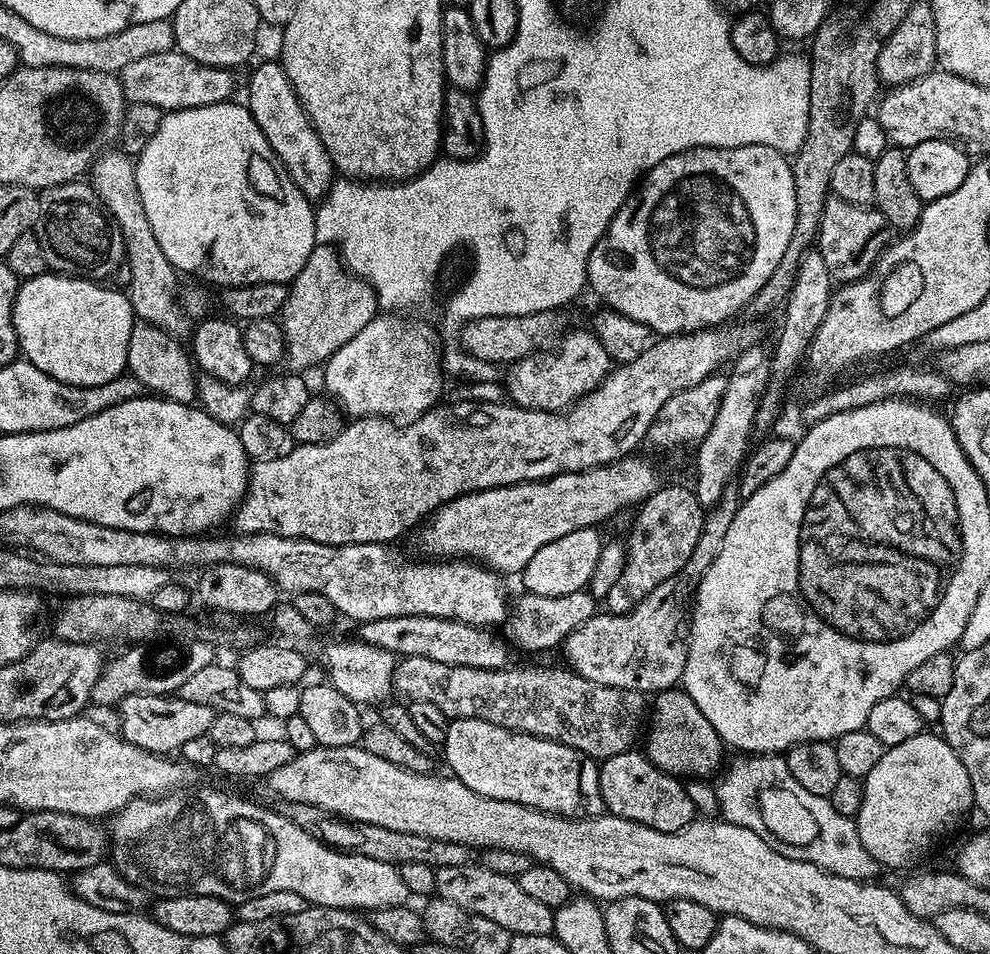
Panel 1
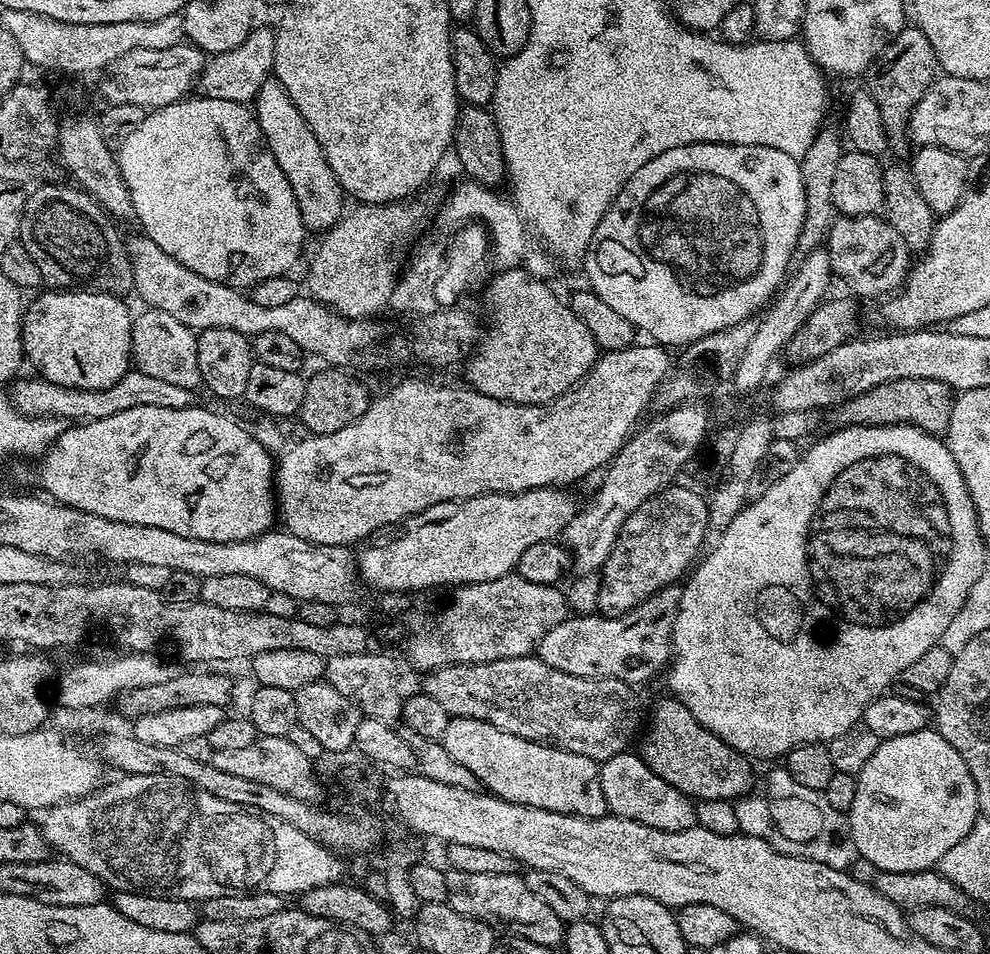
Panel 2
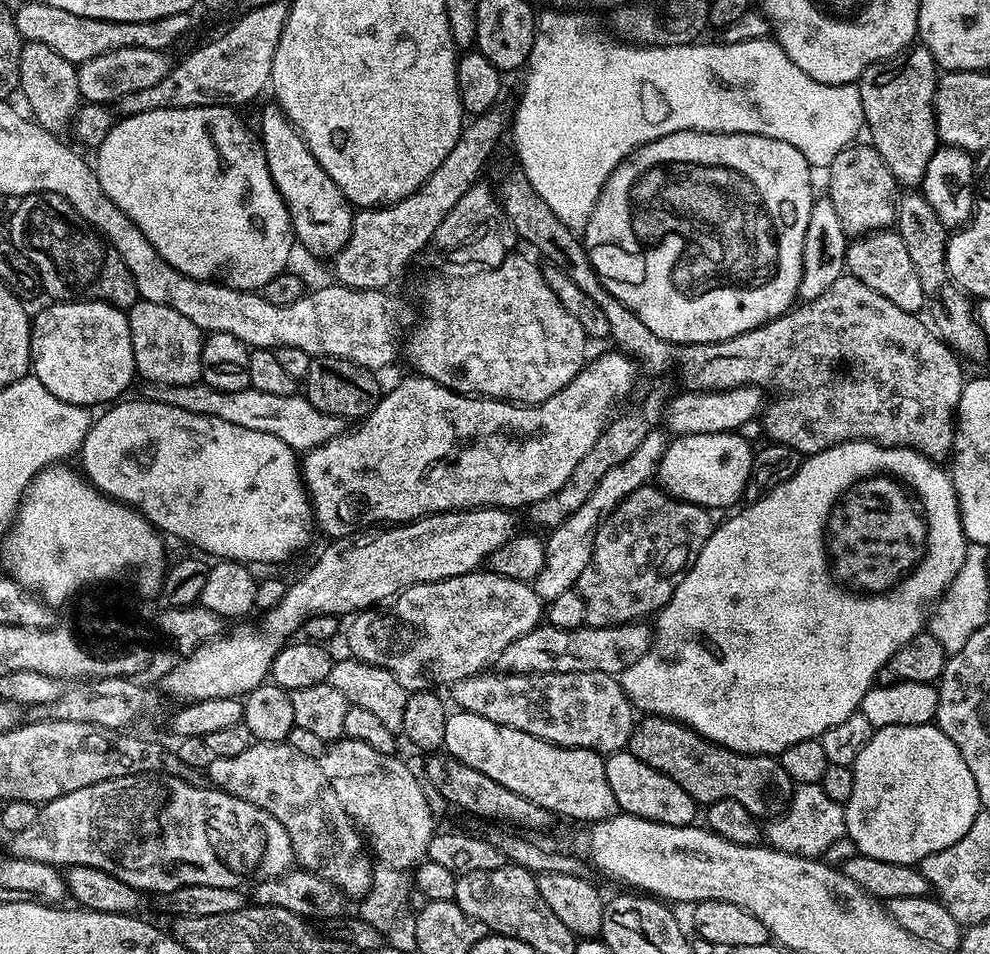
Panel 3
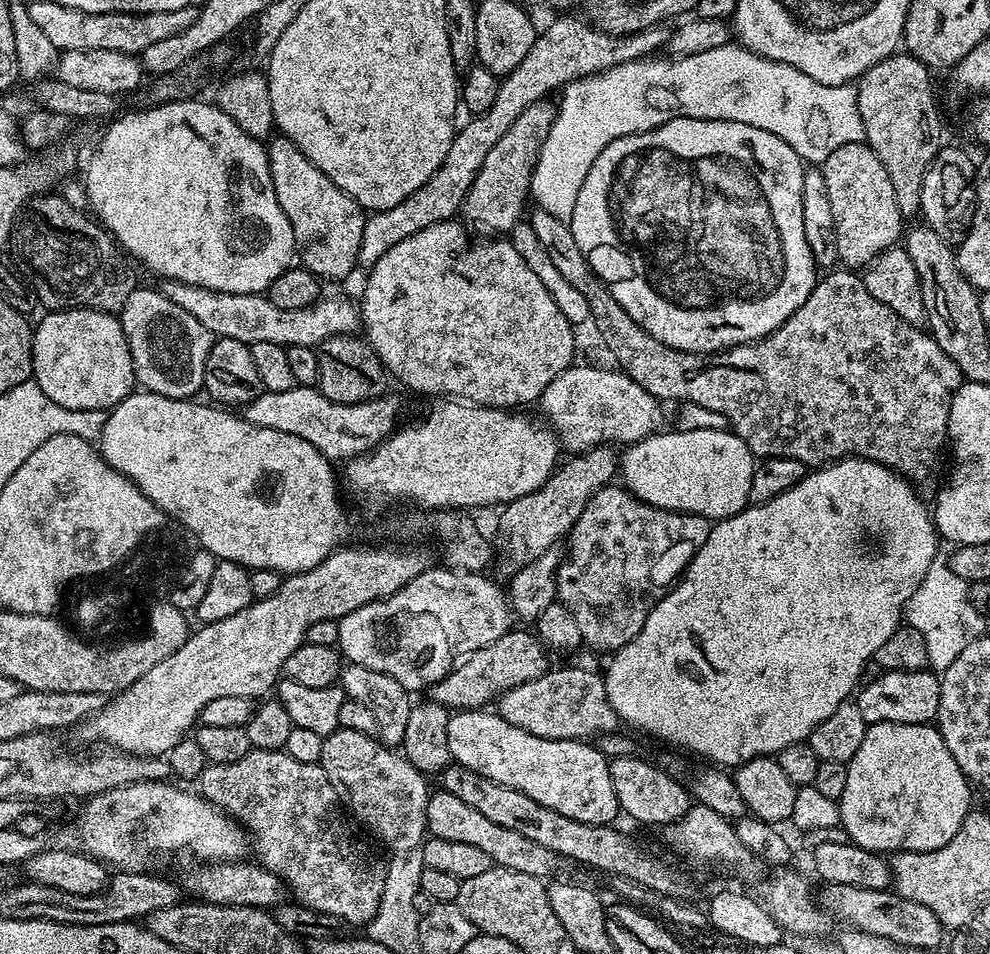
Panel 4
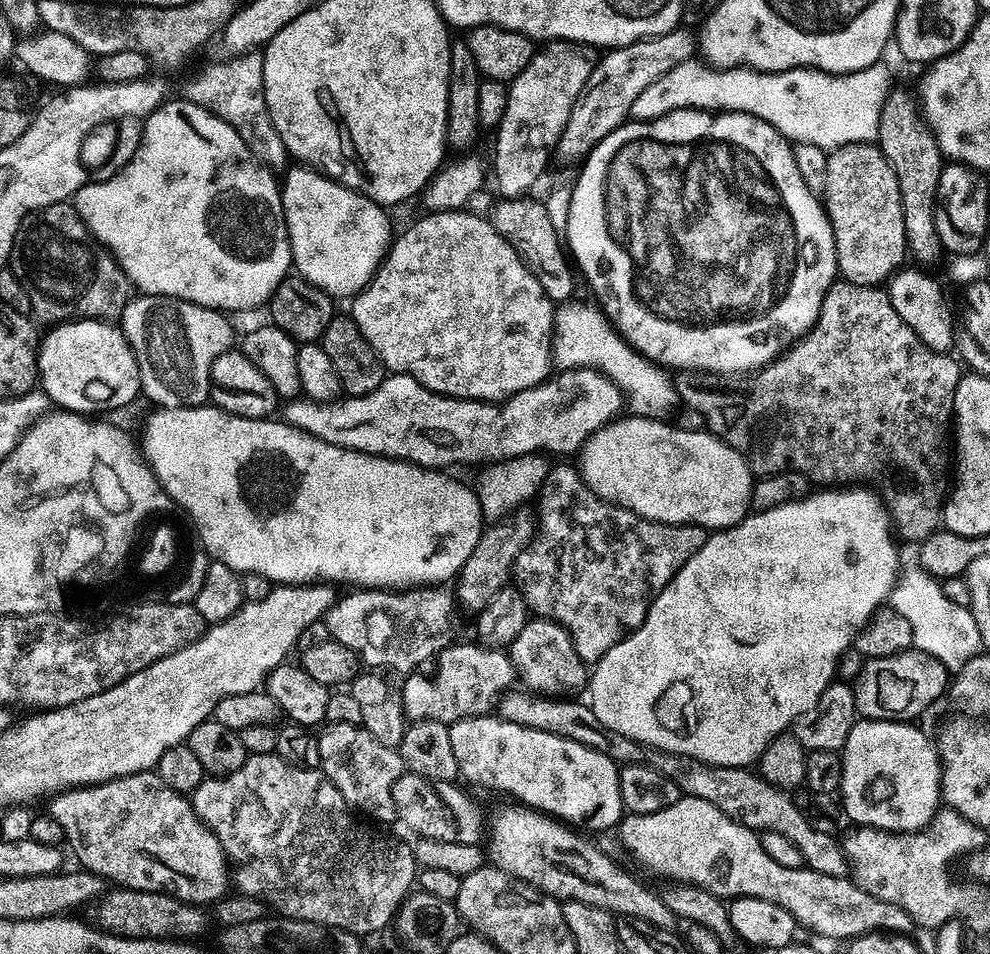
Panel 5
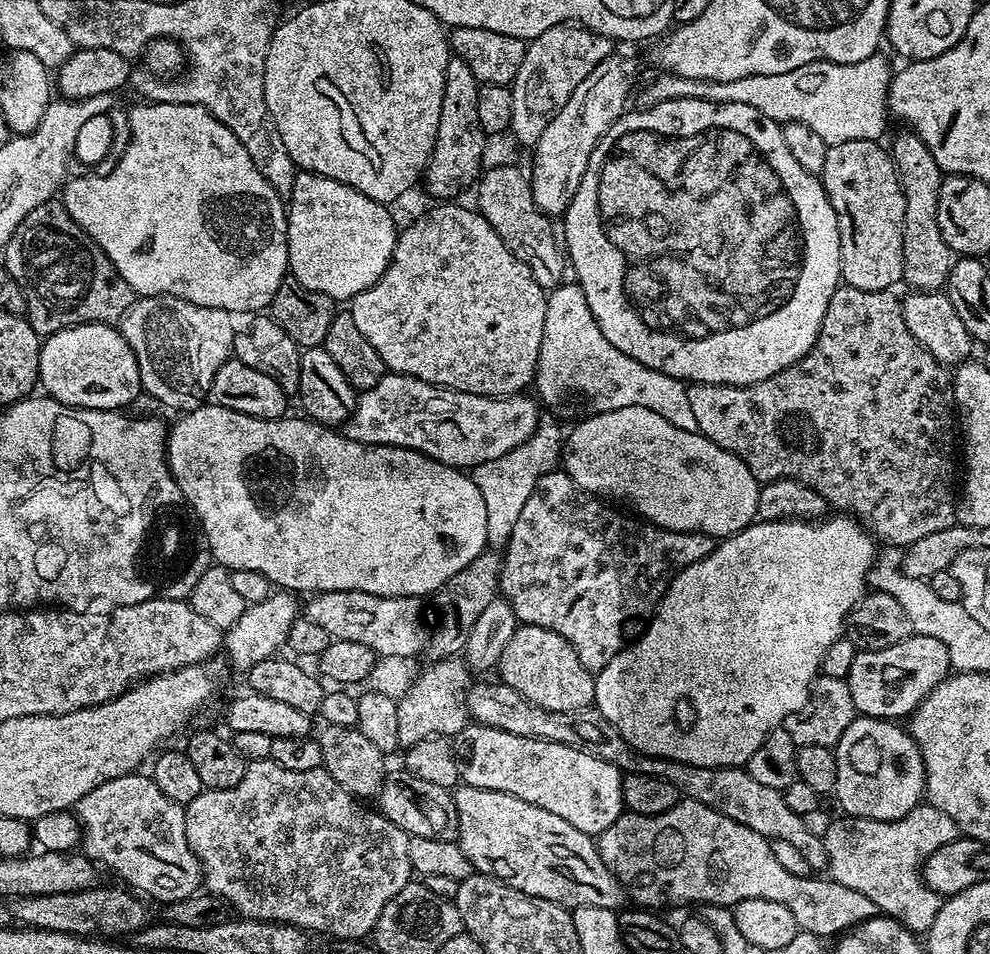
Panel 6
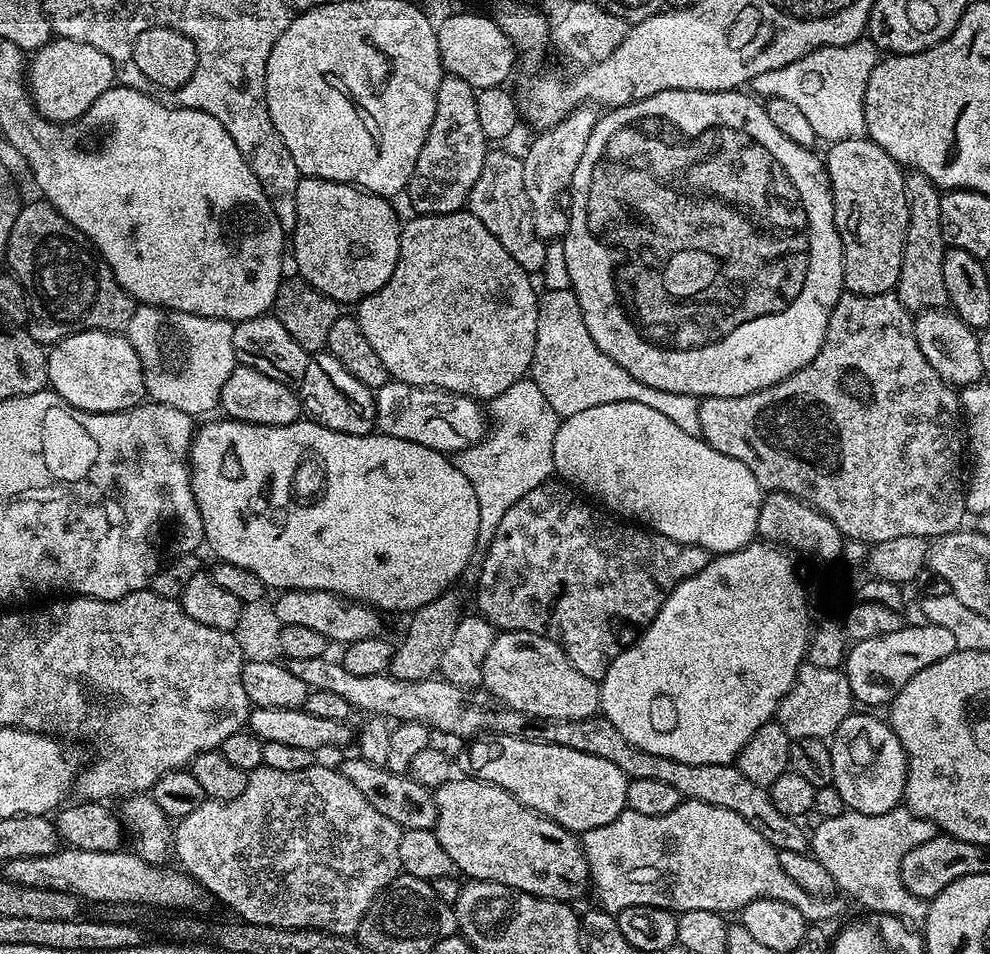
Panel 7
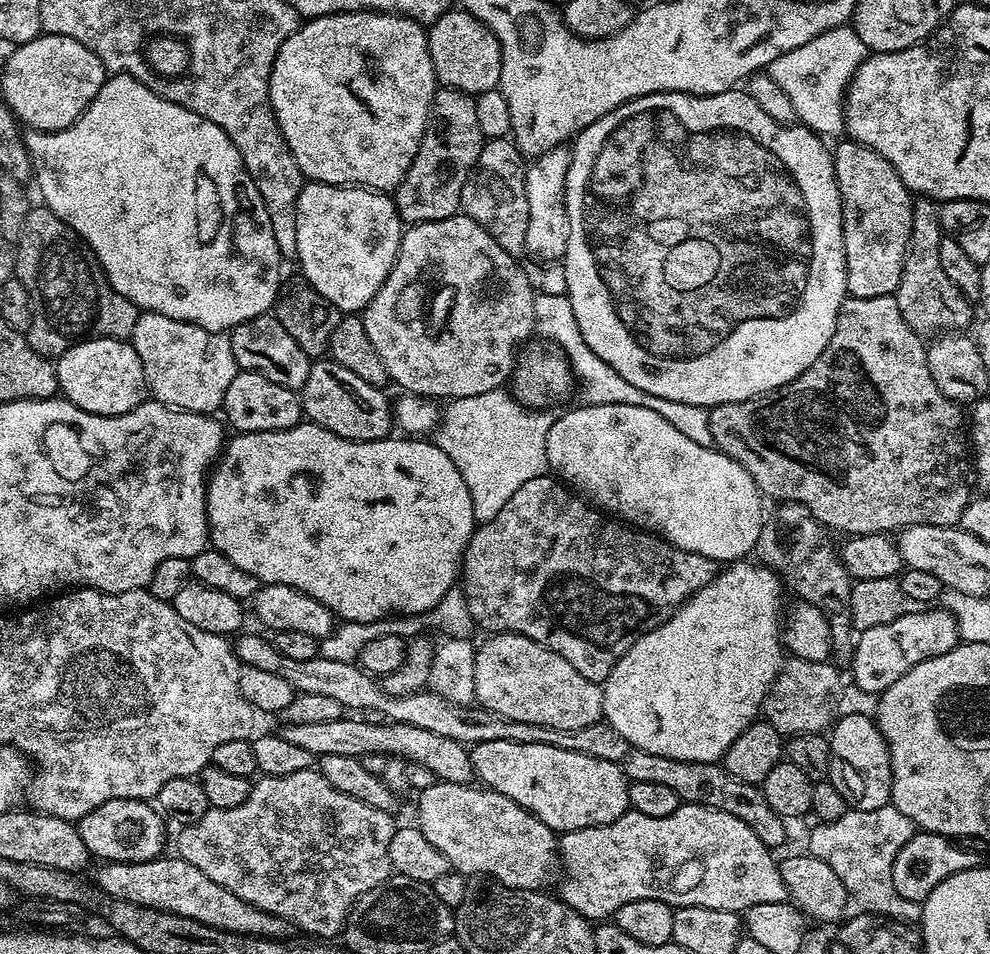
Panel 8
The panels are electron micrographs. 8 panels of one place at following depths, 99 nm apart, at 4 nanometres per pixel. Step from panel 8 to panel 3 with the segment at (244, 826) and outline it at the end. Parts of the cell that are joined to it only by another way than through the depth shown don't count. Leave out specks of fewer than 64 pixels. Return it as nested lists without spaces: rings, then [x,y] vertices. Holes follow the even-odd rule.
[[[254,742],[250,750],[242,750],[242,754],[234,754],[234,758],[212,757],[210,766],[206,770],[206,776],[215,787],[223,792],[229,792],[231,796],[242,798],[278,818],[290,834],[292,854],[295,863],[301,869],[318,874],[326,878],[339,892],[343,892],[349,898],[362,898],[370,890],[371,876],[374,867],[373,857],[366,847],[365,839],[353,824],[351,817],[339,802],[330,786],[330,781],[323,773],[319,760],[307,757],[294,746],[278,742]]]

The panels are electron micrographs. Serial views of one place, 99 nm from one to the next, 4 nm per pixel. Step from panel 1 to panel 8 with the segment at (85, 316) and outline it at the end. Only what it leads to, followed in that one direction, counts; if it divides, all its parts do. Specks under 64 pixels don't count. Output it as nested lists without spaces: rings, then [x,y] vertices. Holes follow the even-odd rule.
[[[83,340],[55,361],[56,379],[61,393],[71,404],[99,416],[121,416],[146,399],[144,371],[131,343],[124,340]]]

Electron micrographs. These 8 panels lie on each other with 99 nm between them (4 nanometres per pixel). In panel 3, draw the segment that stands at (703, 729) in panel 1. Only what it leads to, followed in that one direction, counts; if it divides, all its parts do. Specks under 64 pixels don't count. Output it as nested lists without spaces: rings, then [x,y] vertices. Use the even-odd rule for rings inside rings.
[[[645,715],[641,717],[628,739],[627,751],[634,754],[639,761],[645,762],[651,769],[666,774],[674,782],[690,794],[697,804],[707,806],[721,798],[731,798],[751,812],[758,820],[775,819],[787,807],[794,791],[792,779],[786,774],[779,759],[771,756],[745,756],[743,753],[731,751],[720,744],[712,743],[700,736],[692,728],[676,720],[666,719],[664,716]]]

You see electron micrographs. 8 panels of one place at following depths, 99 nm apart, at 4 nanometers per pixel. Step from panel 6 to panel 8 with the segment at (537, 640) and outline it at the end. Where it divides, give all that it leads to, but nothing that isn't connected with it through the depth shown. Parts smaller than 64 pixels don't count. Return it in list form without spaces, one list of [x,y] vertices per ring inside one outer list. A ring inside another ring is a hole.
[[[498,632],[487,637],[484,645],[476,648],[474,662],[475,703],[481,708],[514,722],[546,726],[554,730],[582,730],[582,726],[601,723],[604,714],[604,690],[590,682],[554,650],[520,636],[516,632]]]

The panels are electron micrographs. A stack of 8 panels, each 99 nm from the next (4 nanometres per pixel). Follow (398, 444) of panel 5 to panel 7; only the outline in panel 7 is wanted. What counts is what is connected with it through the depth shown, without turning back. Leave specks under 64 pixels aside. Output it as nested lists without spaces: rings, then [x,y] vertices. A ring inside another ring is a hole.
[[[394,379],[375,389],[374,395],[376,428],[383,435],[402,438],[406,442],[418,442],[418,446],[445,454],[459,454],[485,437],[485,409],[470,396],[443,392],[440,388],[419,388]]]

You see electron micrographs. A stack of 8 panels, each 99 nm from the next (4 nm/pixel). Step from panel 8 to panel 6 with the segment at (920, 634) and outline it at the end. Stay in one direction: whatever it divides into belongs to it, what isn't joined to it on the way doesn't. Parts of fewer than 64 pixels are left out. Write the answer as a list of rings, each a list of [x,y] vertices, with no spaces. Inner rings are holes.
[[[915,634],[902,642],[894,642],[882,650],[857,651],[848,671],[850,698],[861,716],[876,716],[880,720],[895,721],[896,716],[911,717],[916,707],[950,675],[946,646],[938,638]]]

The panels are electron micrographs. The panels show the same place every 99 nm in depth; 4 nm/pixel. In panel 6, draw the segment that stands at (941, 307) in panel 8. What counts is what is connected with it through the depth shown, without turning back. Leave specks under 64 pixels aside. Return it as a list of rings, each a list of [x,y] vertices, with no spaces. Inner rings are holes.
[[[903,130],[890,143],[890,155],[896,162],[898,182],[904,191],[906,214],[902,226],[902,258],[904,259],[905,285],[917,292],[938,292],[947,285],[948,275],[954,263],[954,253],[946,246],[942,230],[938,230],[938,190],[942,173],[934,154],[911,130]]]

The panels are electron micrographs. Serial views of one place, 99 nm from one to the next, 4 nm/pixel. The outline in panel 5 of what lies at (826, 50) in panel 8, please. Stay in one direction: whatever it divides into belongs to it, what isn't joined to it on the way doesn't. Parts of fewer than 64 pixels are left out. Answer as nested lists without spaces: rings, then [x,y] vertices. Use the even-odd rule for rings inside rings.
[[[694,59],[682,62],[682,66],[674,66],[674,70],[670,70],[666,74],[662,74],[654,82],[650,82],[650,86],[646,86],[646,90],[642,90],[642,94],[638,94],[638,98],[634,98],[634,102],[630,109],[630,116],[633,120],[653,120],[654,118],[665,116],[674,110],[682,110],[683,108],[703,108],[706,112],[714,113],[745,112],[754,118],[762,118],[762,122],[766,122],[770,126],[774,126],[774,130],[778,130],[782,133],[782,135],[784,135],[784,139],[791,142],[793,145],[813,144],[819,148],[831,150],[833,148],[841,148],[847,144],[862,144],[876,140],[882,106],[891,91],[893,82],[892,72],[886,65],[884,65],[884,62],[871,64],[857,72],[847,72],[844,76],[833,76],[830,72],[820,72],[816,68],[791,68],[785,72],[759,72],[753,68],[745,68],[743,66],[738,68],[717,68],[707,62],[701,62],[699,59]]]

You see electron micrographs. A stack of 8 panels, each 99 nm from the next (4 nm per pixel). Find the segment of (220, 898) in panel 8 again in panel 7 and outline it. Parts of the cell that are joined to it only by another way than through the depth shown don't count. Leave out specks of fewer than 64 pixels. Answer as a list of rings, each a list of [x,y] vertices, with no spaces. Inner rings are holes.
[[[61,847],[54,854],[39,856],[38,858],[14,858],[3,861],[3,879],[14,882],[18,886],[34,886],[35,888],[49,888],[59,892],[69,892],[71,896],[87,902],[92,900],[93,905],[110,903],[140,903],[145,904],[149,909],[172,908],[168,910],[183,910],[188,914],[204,914],[211,904],[214,904],[213,897],[207,889],[195,880],[190,873],[173,866],[168,868],[164,864],[147,864],[145,860],[136,855],[135,851],[117,850],[107,852],[106,850],[81,850],[81,848]]]

